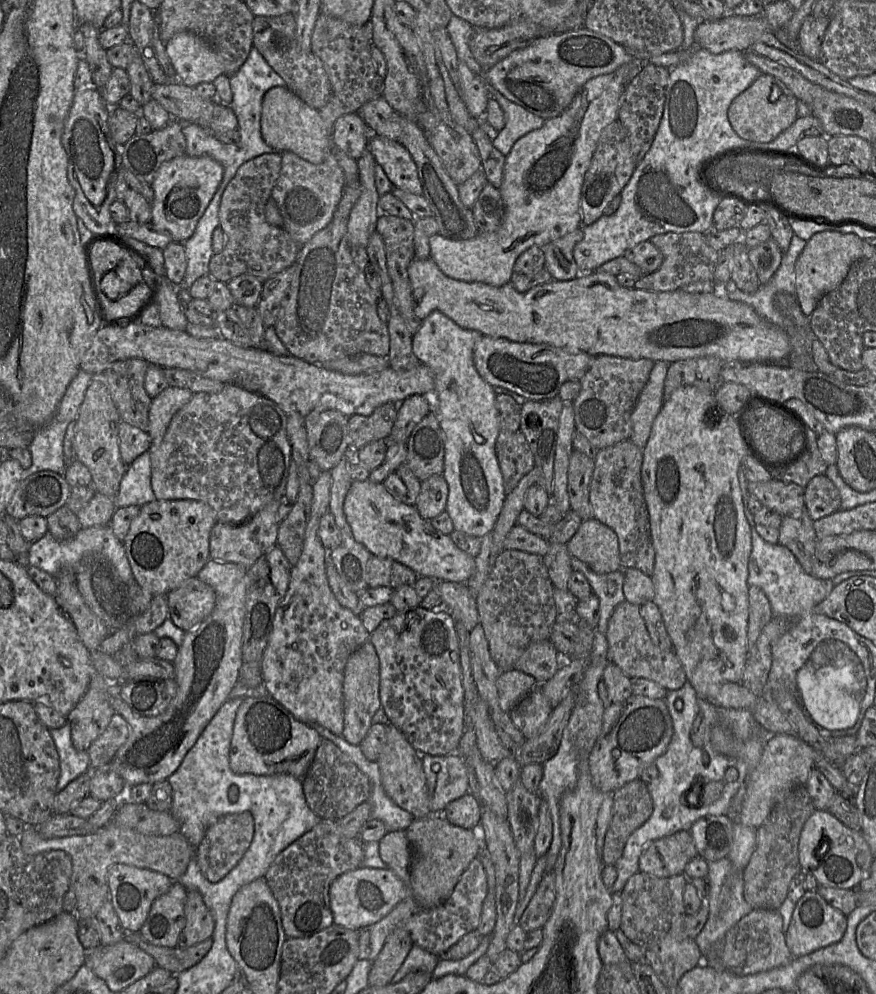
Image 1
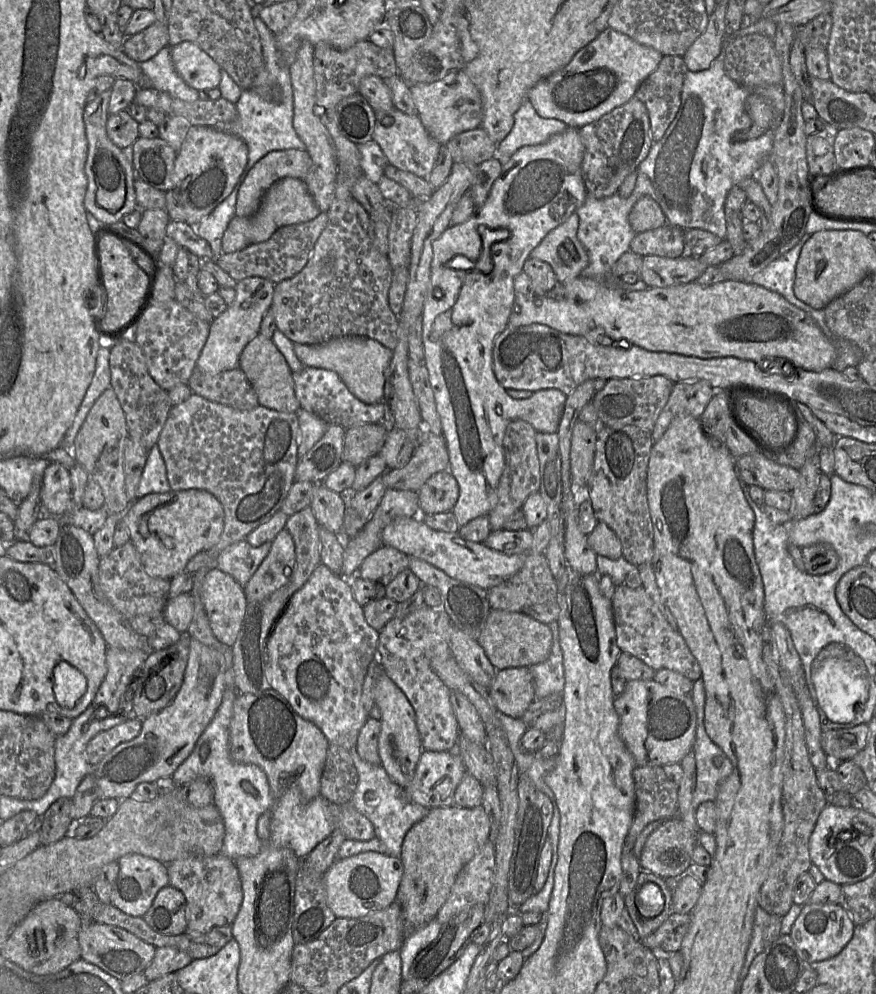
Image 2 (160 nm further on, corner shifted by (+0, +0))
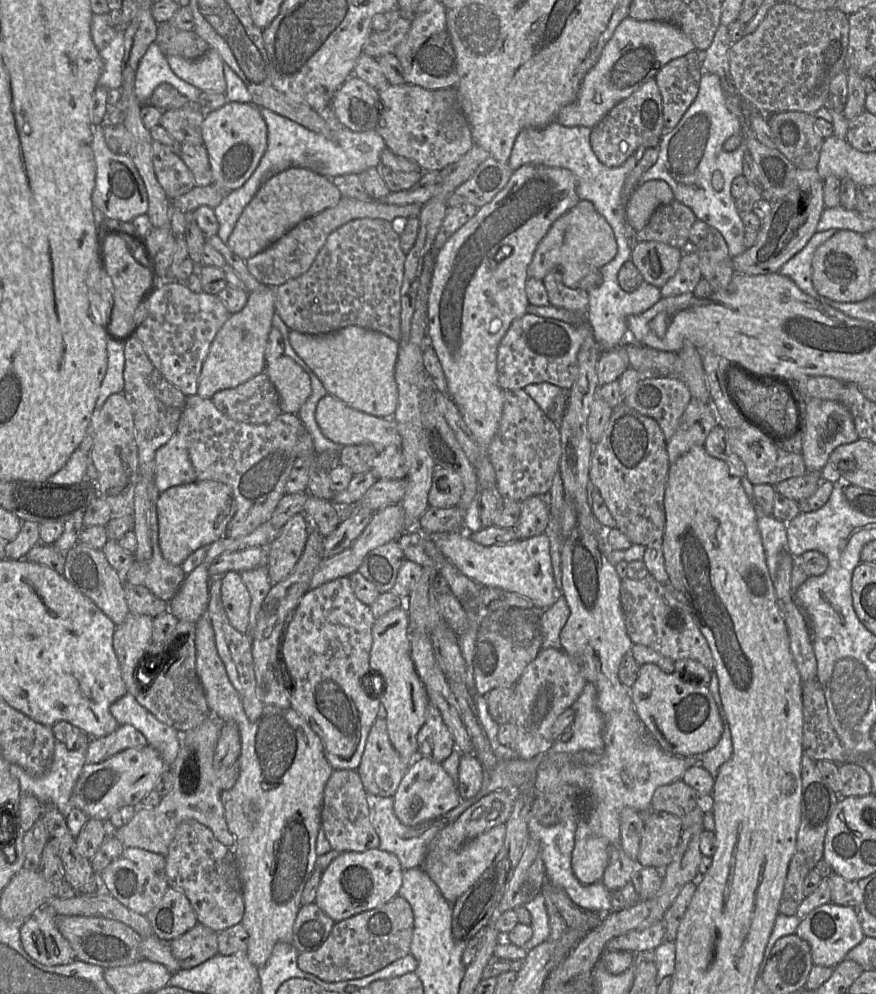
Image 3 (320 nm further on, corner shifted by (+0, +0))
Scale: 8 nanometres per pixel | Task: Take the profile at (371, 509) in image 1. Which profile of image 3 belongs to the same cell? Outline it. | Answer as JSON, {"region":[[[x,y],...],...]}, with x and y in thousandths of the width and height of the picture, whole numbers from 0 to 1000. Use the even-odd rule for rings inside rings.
{"region":[[[530,533],[489,538],[506,559],[524,575],[555,591],[568,592],[604,602],[612,614],[628,612],[642,600],[635,592],[623,536],[575,548],[551,549],[540,544]]]}

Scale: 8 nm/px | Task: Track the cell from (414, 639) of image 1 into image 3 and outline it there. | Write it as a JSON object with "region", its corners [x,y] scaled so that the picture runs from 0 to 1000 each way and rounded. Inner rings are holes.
{"region":[[[490,707],[486,723],[476,739],[477,761],[505,769],[521,753],[500,712]]]}

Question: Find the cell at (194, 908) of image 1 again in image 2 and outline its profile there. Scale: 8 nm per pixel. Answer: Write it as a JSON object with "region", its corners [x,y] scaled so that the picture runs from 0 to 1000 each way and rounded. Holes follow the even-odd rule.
{"region":[[[250,858],[219,860],[191,870],[193,890],[205,895],[213,906],[213,940],[231,941],[245,933],[265,931],[277,906],[276,888],[269,867]]]}

